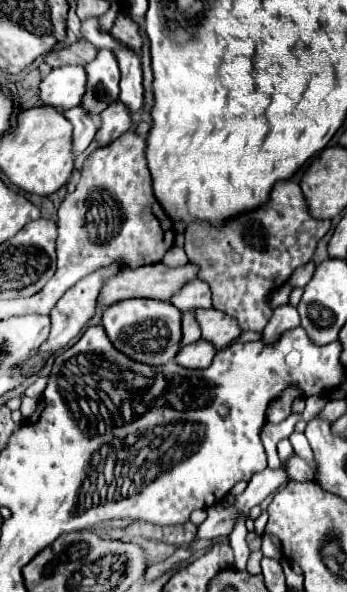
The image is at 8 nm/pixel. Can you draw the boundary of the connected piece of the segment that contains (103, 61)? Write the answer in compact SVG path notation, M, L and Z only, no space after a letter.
M99 49L97 57L85 65L85 73L85 95L79 107L91 117L99 117L119 97L119 67L113 51Z

